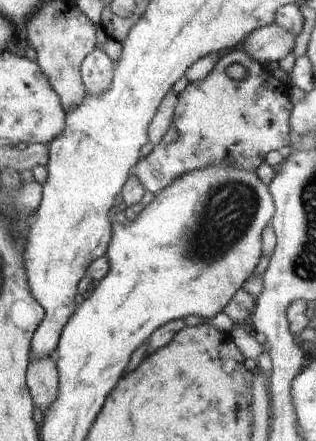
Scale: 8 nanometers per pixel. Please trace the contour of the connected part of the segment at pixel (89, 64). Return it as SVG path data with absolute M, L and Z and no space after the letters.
M102 47L94 49L84 57L81 64L81 77L88 95L101 95L113 81L113 62Z

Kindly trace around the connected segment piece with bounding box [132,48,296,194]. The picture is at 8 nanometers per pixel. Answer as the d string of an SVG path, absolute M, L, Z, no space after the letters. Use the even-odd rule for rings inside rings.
M240 48L220 57L210 74L207 74L202 80L189 82L186 88L177 95L177 100L173 122L177 128L178 142L171 145L161 142L154 146L152 153L147 158L140 159L132 172L140 179L142 186L154 194L166 189L186 173L206 167L222 165L254 173L265 161L266 154L270 150L284 152L293 145L289 122L296 100L294 90L287 83L276 79L263 64L248 56L248 53ZM231 64L242 64L248 71L248 78L242 81L229 78L226 75L226 68Z

